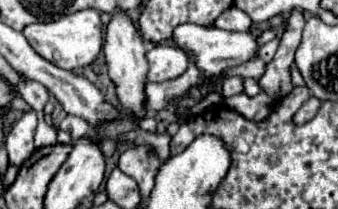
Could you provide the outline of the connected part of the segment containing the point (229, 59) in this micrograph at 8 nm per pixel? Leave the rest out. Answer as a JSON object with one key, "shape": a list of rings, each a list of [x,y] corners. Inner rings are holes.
{"shape":[[[180,24],[174,30],[174,42],[186,54],[190,54],[190,58],[194,56],[196,66],[206,76],[216,76],[226,68],[236,68],[240,64],[246,64],[246,62],[254,60],[258,56],[258,50],[260,50],[256,36],[252,36],[250,32],[226,32],[226,30],[220,30],[216,26],[206,28],[206,26],[196,26],[196,24]]]}

